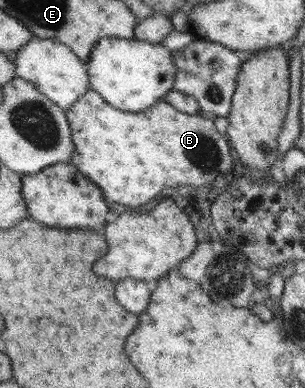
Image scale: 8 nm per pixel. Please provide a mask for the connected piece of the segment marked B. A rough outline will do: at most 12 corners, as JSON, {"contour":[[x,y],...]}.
{"contour":[[89,89],[64,113],[70,163],[108,203],[233,175],[214,122]]}

